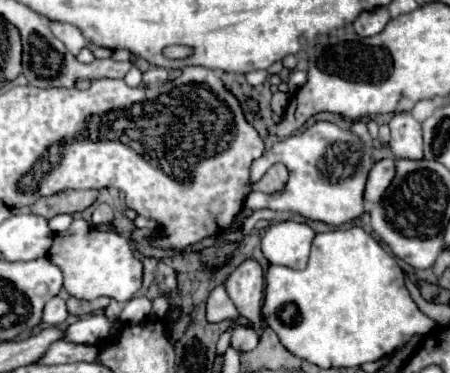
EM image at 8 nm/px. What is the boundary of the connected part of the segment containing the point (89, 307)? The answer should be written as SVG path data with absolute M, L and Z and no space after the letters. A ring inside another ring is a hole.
M102 296L96 300L78 300L78 298L68 298L68 312L74 316L88 316L98 310L104 310L110 304L110 298Z

